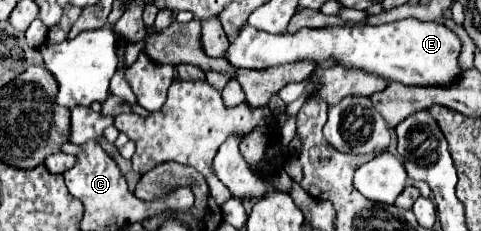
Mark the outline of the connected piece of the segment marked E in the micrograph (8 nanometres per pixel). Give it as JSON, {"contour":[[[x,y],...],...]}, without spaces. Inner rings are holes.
{"contour":[[[406,18],[382,26],[356,26],[356,28],[322,28],[300,30],[296,34],[268,34],[244,26],[230,42],[224,58],[234,68],[264,70],[288,62],[322,62],[330,56],[346,68],[360,68],[364,72],[402,82],[406,86],[452,86],[462,78],[464,68],[458,62],[462,52],[460,38],[438,22],[420,22]]]}

